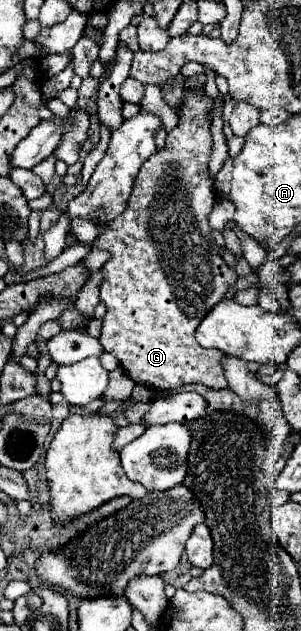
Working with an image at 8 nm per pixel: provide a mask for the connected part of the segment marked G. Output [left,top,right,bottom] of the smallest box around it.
[88,84,238,388]

